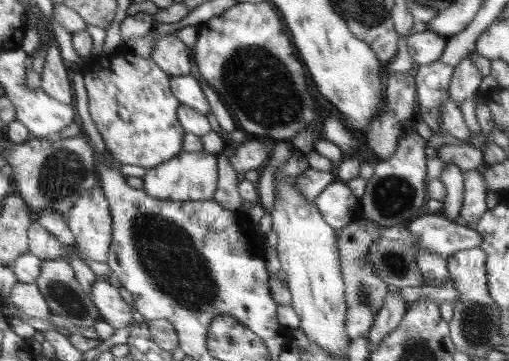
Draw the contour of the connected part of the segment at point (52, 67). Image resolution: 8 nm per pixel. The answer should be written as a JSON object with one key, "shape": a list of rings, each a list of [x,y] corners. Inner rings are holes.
{"shape":[[[51,45],[47,50],[43,71],[40,73],[40,88],[61,103],[73,105],[75,91],[72,88],[72,81],[69,80],[67,69],[63,64],[63,58],[59,57],[57,45]]]}

